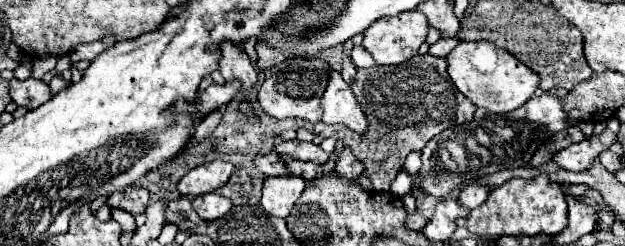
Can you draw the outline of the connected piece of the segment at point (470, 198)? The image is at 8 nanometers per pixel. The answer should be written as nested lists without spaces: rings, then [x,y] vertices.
[[[472,182],[472,184],[468,184],[468,186],[464,186],[464,188],[460,190],[458,202],[460,202],[460,206],[472,210],[472,208],[480,206],[480,204],[486,200],[486,196],[488,196],[488,188]]]

